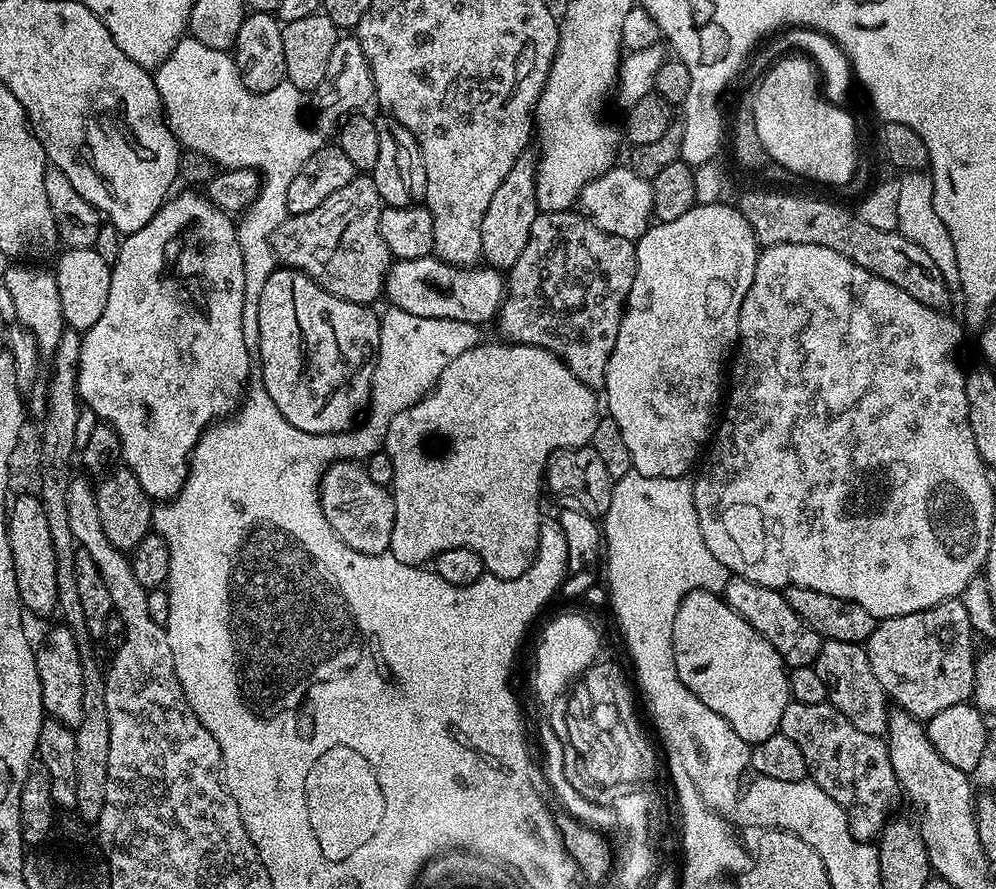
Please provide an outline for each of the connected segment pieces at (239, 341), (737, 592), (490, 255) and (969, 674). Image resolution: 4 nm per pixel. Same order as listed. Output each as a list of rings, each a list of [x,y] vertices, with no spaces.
[[[184,190],[181,196],[173,195],[160,205],[159,210],[142,226],[142,230],[127,233],[120,245],[120,253],[112,265],[110,278],[110,298],[106,298],[106,310],[102,310],[102,318],[94,322],[82,336],[82,354],[78,368],[78,386],[76,391],[83,407],[96,415],[97,421],[108,424],[120,439],[120,454],[123,463],[138,478],[142,490],[151,496],[153,501],[167,502],[175,498],[182,490],[188,477],[188,466],[194,446],[200,441],[200,435],[213,424],[229,417],[240,407],[249,387],[248,375],[254,372],[254,356],[246,346],[246,338],[242,334],[242,306],[246,294],[246,274],[242,262],[242,250],[238,242],[236,224],[233,217],[223,212],[212,203],[207,195],[195,196],[195,191]]]
[[[729,575],[722,595],[735,612],[742,614],[742,618],[746,618],[746,622],[750,622],[750,626],[754,626],[754,630],[758,630],[758,634],[762,634],[762,638],[766,638],[766,642],[770,642],[774,650],[778,650],[789,669],[815,665],[822,638],[817,632],[810,630],[810,626],[806,626],[806,622],[802,622],[798,614],[794,614],[783,591],[758,586],[758,582],[750,582],[741,576]]]
[[[531,151],[521,152],[520,157],[510,166],[510,174],[506,174],[502,186],[494,190],[494,198],[490,198],[490,207],[486,209],[486,215],[482,218],[482,260],[487,267],[497,270],[507,270],[518,262],[522,255],[522,249],[530,239],[530,226],[534,226],[534,218],[538,215],[536,206],[536,162],[537,157],[531,156]]]
[[[960,598],[943,600],[914,614],[885,616],[866,641],[870,666],[882,682],[882,690],[899,711],[927,722],[955,704],[971,697],[975,682],[974,629]]]

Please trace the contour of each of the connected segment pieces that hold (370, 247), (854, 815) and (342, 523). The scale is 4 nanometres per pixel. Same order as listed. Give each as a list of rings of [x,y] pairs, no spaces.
[[[358,174],[338,194],[330,194],[318,210],[310,214],[298,214],[297,216],[289,215],[282,226],[272,235],[272,249],[276,255],[277,261],[283,267],[294,268],[297,272],[303,272],[317,284],[321,284],[330,294],[342,298],[346,302],[363,304],[365,306],[375,305],[376,299],[381,299],[384,291],[384,279],[388,276],[388,270],[394,263],[394,258],[382,242],[380,233],[380,209],[382,201],[376,183],[372,180],[371,175]]]
[[[792,700],[782,710],[779,735],[790,738],[802,750],[808,776],[842,806],[854,838],[875,841],[895,813],[896,803],[902,800],[887,743],[879,736],[862,734],[846,714],[827,702],[806,706],[806,702]]]
[[[338,460],[324,471],[320,480],[320,505],[326,522],[350,546],[362,554],[383,556],[390,549],[390,534],[394,530],[394,498],[385,485],[370,478],[367,467],[355,460]]]

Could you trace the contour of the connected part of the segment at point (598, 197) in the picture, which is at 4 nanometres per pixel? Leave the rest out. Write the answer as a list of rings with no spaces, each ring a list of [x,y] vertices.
[[[613,166],[603,172],[598,179],[592,180],[580,191],[578,201],[583,215],[597,224],[606,234],[626,238],[633,242],[653,223],[652,215],[652,181],[642,178],[631,167]]]

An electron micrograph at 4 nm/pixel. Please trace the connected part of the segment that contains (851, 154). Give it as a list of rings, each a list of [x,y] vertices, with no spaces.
[[[789,54],[777,60],[760,77],[755,85],[754,120],[757,122],[758,136],[761,139],[769,161],[781,164],[788,172],[796,176],[805,176],[808,180],[817,180],[820,184],[847,185],[852,180],[858,154],[856,154],[856,124],[847,112],[848,108],[833,104],[822,94],[822,84],[812,61],[803,54]]]

